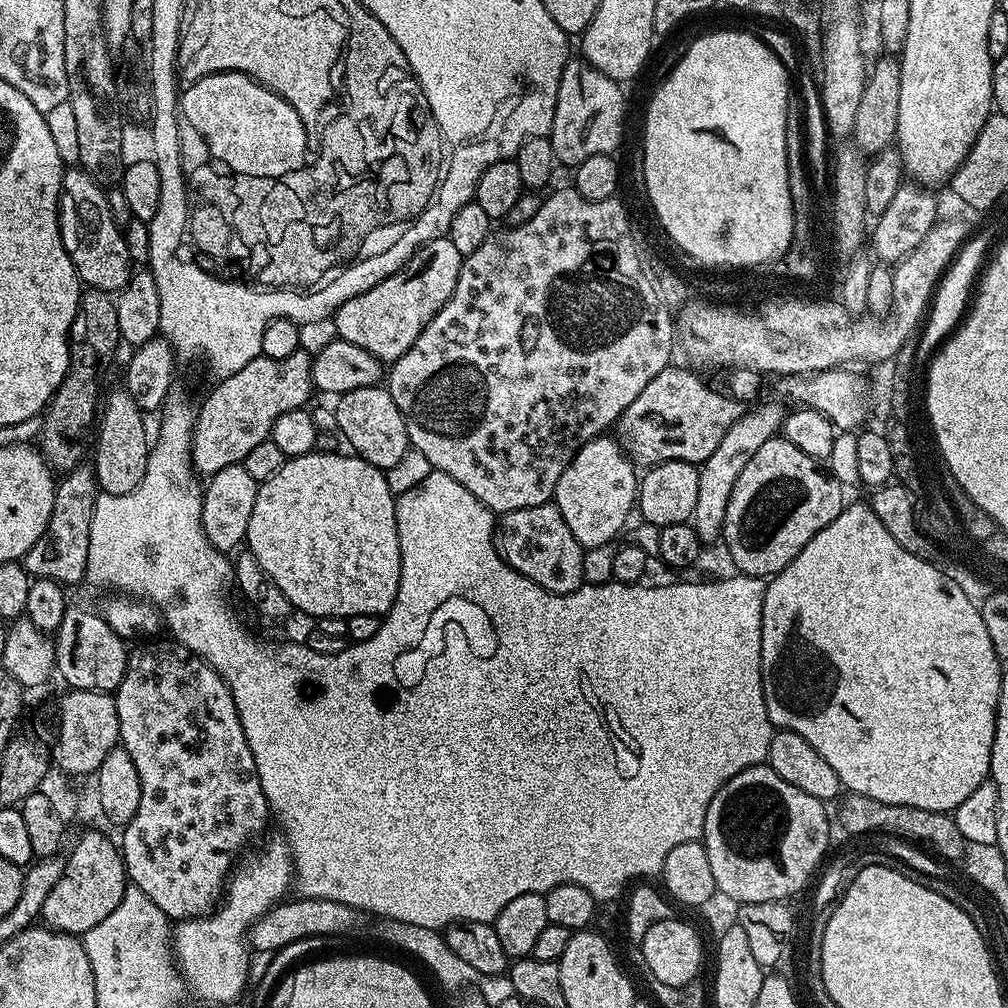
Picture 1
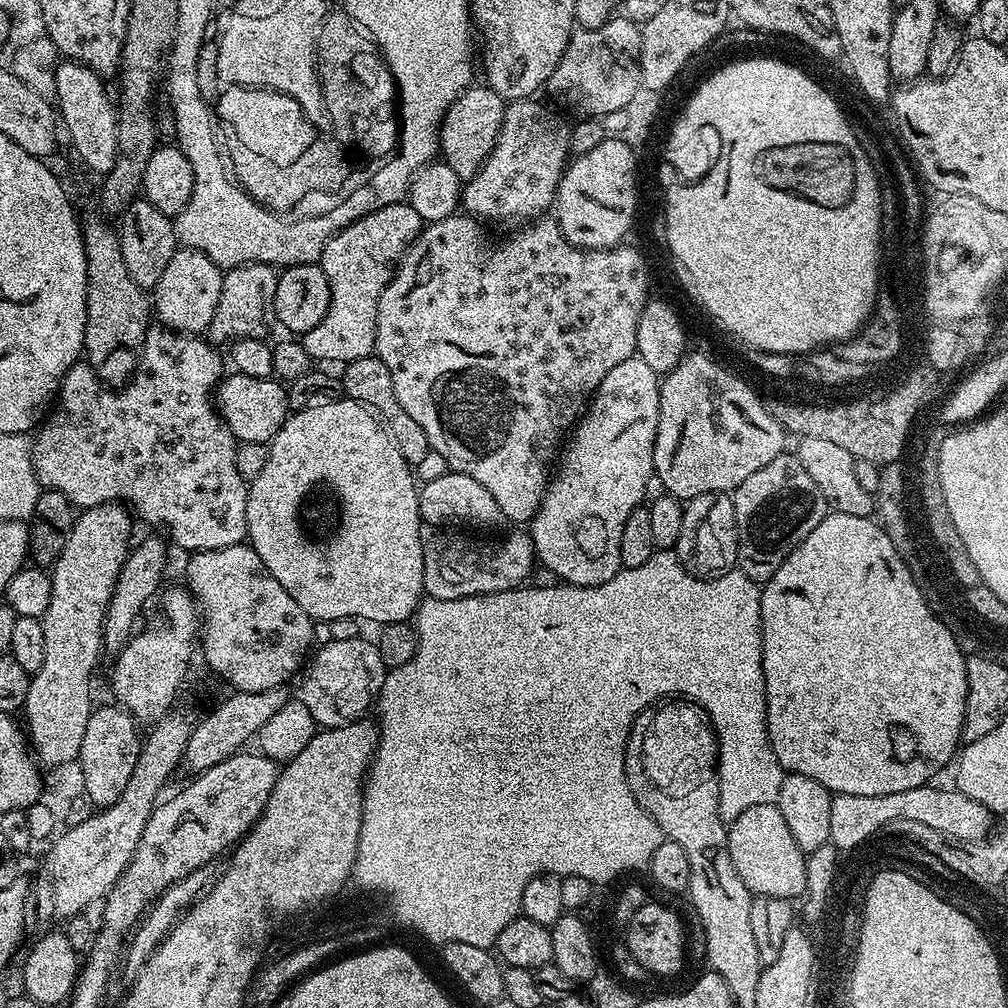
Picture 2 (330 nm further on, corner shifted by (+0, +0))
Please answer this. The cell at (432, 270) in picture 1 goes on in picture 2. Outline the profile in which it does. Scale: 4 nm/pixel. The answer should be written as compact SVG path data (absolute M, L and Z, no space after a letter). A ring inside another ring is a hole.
M401 202L387 204L350 222L350 226L328 239L318 263L328 279L332 301L322 322L302 336L303 346L313 361L356 359L356 319L364 315L375 317L382 290L386 290L397 264L421 231L417 212L407 202Z

